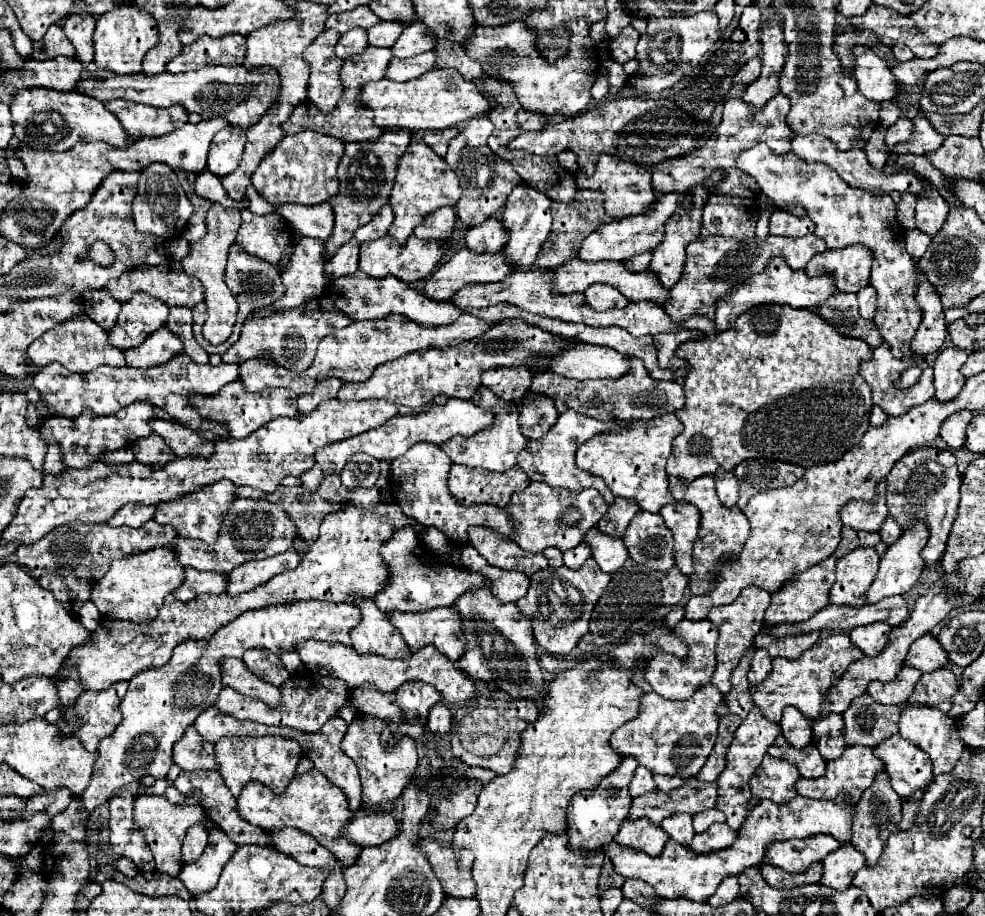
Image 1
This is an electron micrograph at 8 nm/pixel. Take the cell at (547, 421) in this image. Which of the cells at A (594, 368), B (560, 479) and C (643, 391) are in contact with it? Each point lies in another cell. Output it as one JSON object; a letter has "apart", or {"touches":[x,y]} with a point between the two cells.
{"A":"apart","B":{"touches":[546,432]},"C":{"touches":[552,399]}}

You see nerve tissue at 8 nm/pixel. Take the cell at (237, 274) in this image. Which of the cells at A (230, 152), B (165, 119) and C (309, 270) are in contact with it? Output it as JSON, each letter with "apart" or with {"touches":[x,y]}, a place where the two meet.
{"A":"apart","B":"apart","C":{"touches":[274,300]}}

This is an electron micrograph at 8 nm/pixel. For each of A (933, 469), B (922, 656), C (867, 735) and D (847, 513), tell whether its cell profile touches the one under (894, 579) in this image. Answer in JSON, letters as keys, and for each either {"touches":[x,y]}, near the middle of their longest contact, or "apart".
{"A":{"touches":[925,541]},"B":"apart","C":"apart","D":"apart"}

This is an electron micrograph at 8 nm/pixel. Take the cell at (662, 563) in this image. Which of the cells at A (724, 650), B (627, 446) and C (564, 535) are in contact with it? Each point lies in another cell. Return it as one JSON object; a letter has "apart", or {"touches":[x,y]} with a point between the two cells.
{"A":"apart","B":{"touches":[649,511]},"C":"apart"}

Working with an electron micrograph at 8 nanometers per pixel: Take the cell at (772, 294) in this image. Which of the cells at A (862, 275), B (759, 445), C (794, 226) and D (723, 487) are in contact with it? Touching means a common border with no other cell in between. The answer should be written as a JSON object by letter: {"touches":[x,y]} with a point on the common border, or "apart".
{"A":{"touches":[823,274]},"B":{"touches":[766,303]},"C":"apart","D":"apart"}

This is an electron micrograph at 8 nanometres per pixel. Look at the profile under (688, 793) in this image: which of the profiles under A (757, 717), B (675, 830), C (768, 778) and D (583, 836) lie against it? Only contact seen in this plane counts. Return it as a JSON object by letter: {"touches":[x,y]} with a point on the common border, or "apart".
{"A":{"touches":[717,793]},"B":{"touches":[675,814]},"C":"apart","D":{"touches":[629,808]}}

